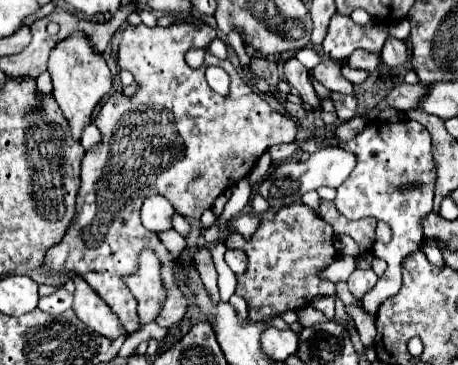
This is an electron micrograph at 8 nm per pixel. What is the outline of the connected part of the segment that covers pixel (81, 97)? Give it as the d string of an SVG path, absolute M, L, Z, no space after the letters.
M75 32L69 38L63 40L63 44L57 44L51 50L49 56L49 74L53 78L53 96L63 110L75 140L81 138L83 128L91 122L91 112L97 106L97 102L111 92L111 72L103 60L101 54L91 52L95 50L91 38L87 38L85 32Z

